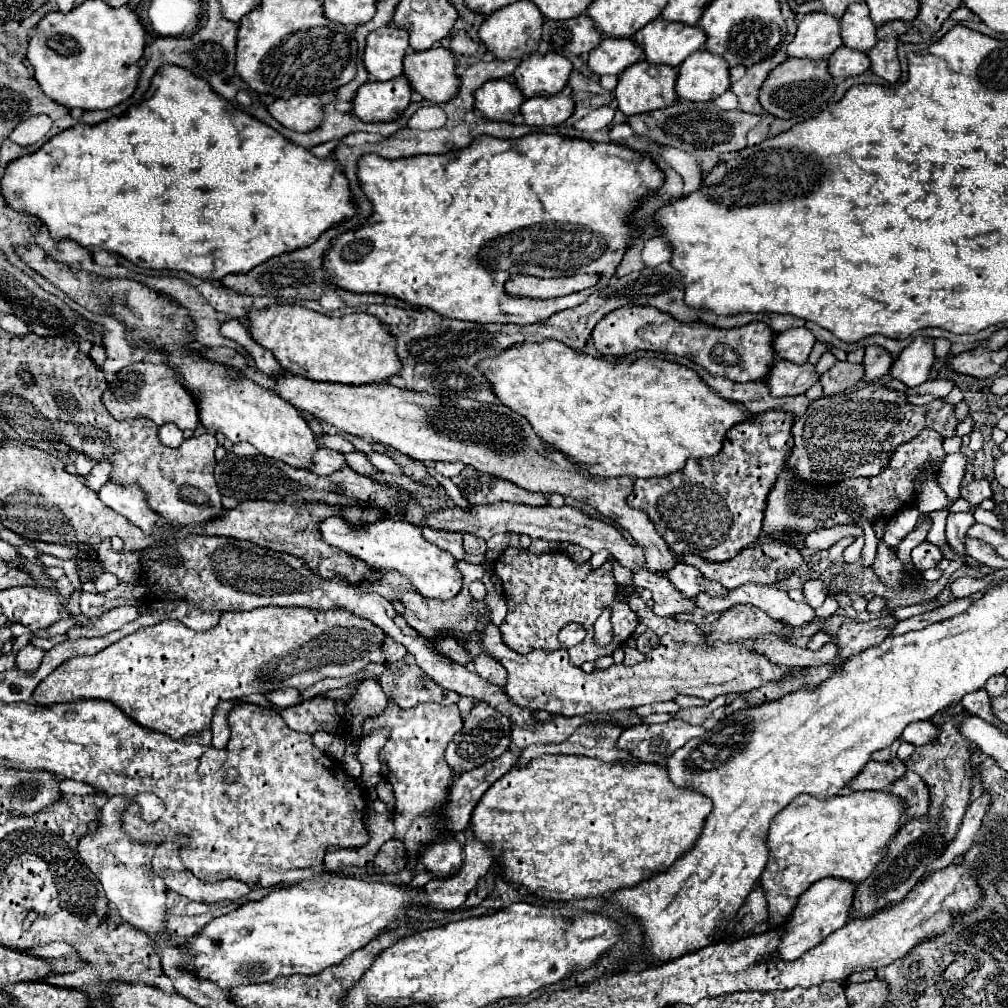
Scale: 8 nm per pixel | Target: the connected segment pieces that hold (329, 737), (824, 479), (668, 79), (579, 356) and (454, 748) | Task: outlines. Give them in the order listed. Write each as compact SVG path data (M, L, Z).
M315 732L311 738L313 738L315 746L317 746L319 750L323 750L323 752L325 752L325 750L329 748L329 744L333 743L335 736L333 734L327 734L327 732Z
M867 384L855 392L823 396L805 410L793 424L795 446L787 458L787 468L807 484L837 484L845 478L875 476L891 460L897 446L915 438L923 428L939 432L943 438L955 436L955 408L941 400L925 406L907 404L905 392L885 390Z
M647 60L633 64L619 76L619 84L615 88L615 100L619 104L619 110L625 116L641 114L641 112L651 112L657 108L667 108L677 100L675 92L675 80L677 80L677 70L667 64L651 64Z
M543 340L543 342L531 342L531 344L515 344L511 348L507 348L505 352L485 358L481 362L477 362L477 368L483 372L483 376L487 378L493 394L499 398L499 402L507 408L511 408L513 412L525 416L531 424L531 428L535 430L535 434L541 438L541 442L545 446L549 446L555 452L561 452L563 456L567 456L575 466L587 470L591 476L629 476L629 478L653 478L653 476L669 476L671 472L679 472L683 470L683 464L689 456L695 458L709 458L715 456L721 446L723 446L723 436L727 434L727 430L733 424L739 424L739 420L747 420L751 418L751 414L743 408L739 408L739 404L731 404L727 400L719 400L719 396L715 396L715 392L711 392L711 388L707 388L707 384L703 384L703 380L699 380L699 376L695 376L695 370L677 364L677 362L669 362L663 358L655 358L655 356L643 356L637 358L635 362L619 362L619 360L605 360L605 358L593 358L591 354L573 350L569 346L565 346L559 340Z
M477 702L477 706L463 722L463 728L449 742L445 750L445 760L455 774L463 774L489 760L499 758L509 748L509 742L511 742L511 720L501 716L501 712L495 712L495 708L491 708L489 704Z

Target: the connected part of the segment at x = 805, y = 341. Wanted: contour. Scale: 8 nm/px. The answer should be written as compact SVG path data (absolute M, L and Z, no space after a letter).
M795 328L777 334L773 340L773 350L777 352L779 358L785 358L795 364L803 364L807 362L813 344L815 344L815 336L811 336L807 328Z

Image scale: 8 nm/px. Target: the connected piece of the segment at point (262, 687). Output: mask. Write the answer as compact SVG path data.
M255 608L251 612L225 612L219 624L205 632L195 632L177 620L165 620L121 638L95 656L75 656L65 660L47 680L43 680L31 702L51 706L75 700L107 700L121 708L125 716L139 726L167 734L175 740L189 732L201 732L211 726L213 710L219 702L249 694L265 694L275 688L309 688L323 678L351 676L371 662L385 662L381 644L387 634L371 620L365 620L349 610L307 610L307 608Z

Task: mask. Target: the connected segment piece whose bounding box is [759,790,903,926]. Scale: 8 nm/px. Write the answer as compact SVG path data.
M851 792L827 800L797 796L769 824L769 860L759 876L765 892L769 922L783 924L797 904L797 898L821 878L841 878L859 884L883 858L887 840L901 828L903 802L887 792Z

